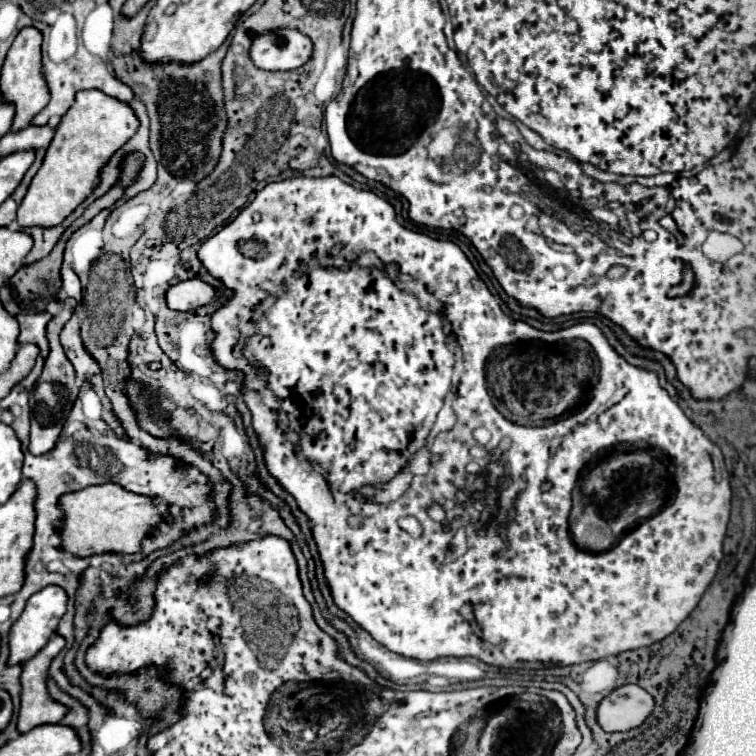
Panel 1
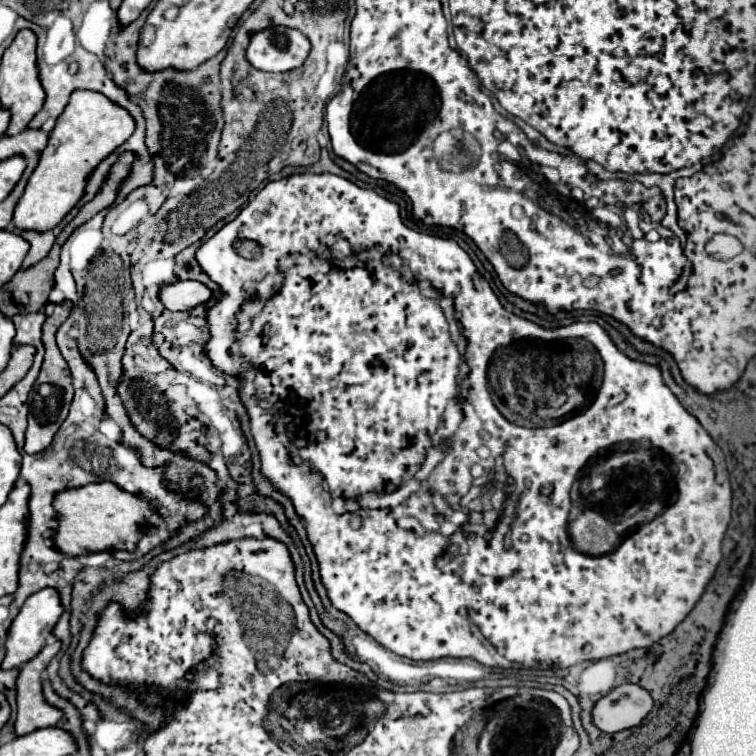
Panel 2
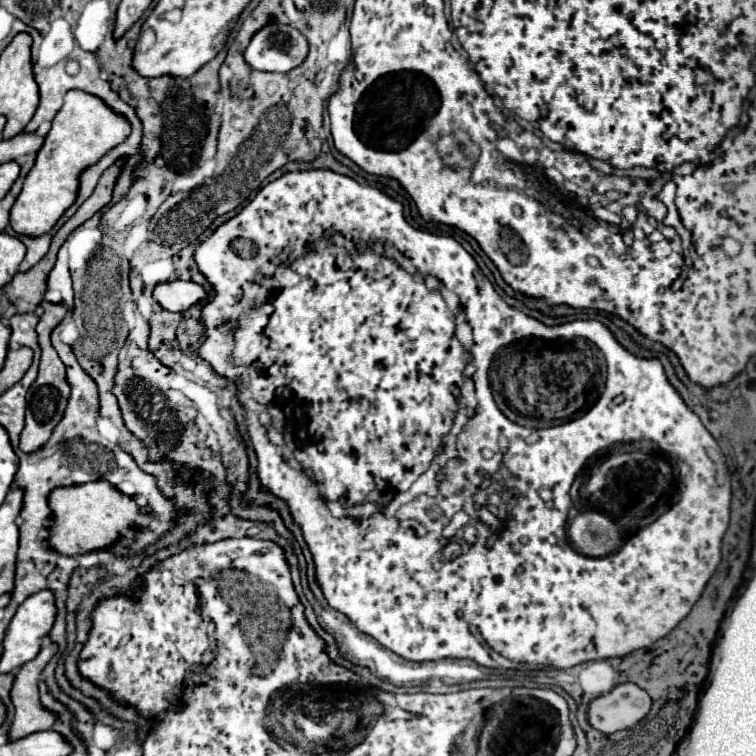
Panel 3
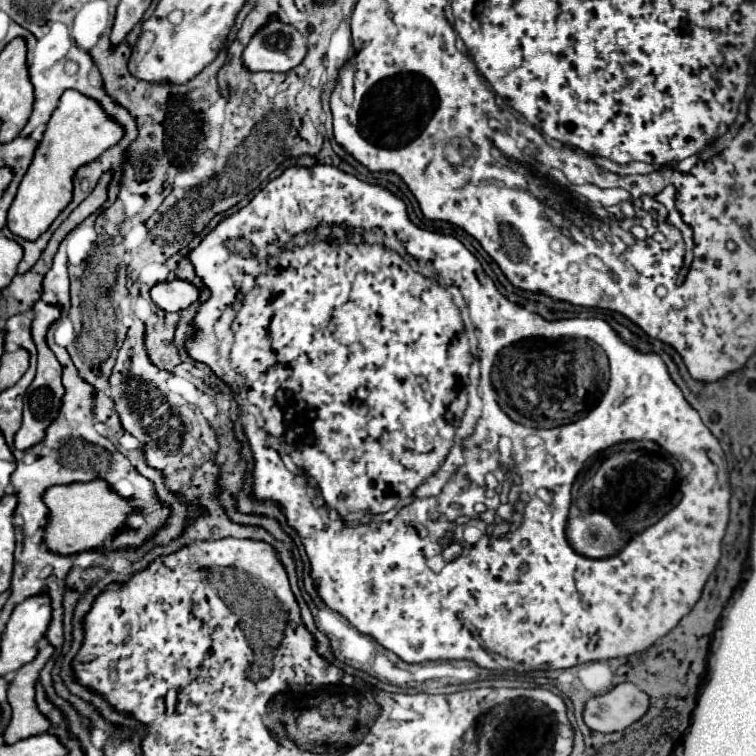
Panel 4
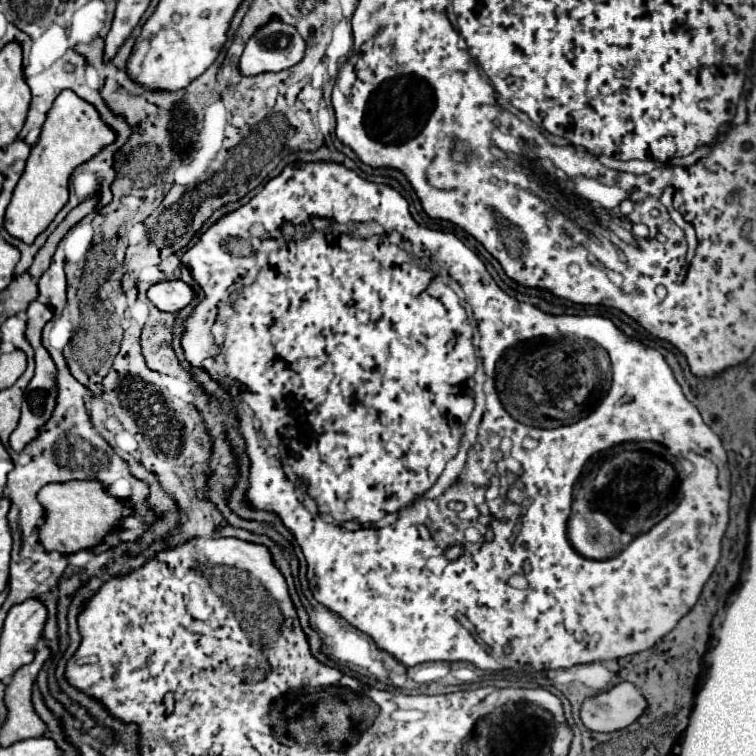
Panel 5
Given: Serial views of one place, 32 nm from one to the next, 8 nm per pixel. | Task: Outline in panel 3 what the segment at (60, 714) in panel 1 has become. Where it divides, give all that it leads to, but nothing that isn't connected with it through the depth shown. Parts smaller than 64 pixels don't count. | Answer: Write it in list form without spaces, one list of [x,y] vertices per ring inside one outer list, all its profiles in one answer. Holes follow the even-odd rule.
[[[44,638],[38,656],[34,660],[30,660],[28,664],[24,664],[16,672],[14,684],[10,690],[12,704],[16,706],[14,708],[14,720],[12,720],[12,726],[8,730],[10,742],[20,740],[20,738],[34,734],[34,732],[42,732],[42,730],[52,728],[56,718],[52,712],[48,712],[40,706],[38,680],[40,680],[42,668],[56,654],[56,650],[58,650],[58,646],[50,638]]]

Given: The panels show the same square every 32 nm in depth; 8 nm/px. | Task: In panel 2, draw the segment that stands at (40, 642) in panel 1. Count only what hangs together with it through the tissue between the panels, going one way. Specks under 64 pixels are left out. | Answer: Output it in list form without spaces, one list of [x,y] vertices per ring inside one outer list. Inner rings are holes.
[[[44,588],[36,594],[32,594],[20,608],[18,616],[12,620],[12,626],[8,630],[8,638],[6,638],[6,656],[2,660],[2,670],[12,670],[22,666],[24,662],[32,660],[40,648],[44,646],[46,638],[52,634],[54,624],[58,622],[62,614],[62,606],[60,606],[60,596],[54,588]]]

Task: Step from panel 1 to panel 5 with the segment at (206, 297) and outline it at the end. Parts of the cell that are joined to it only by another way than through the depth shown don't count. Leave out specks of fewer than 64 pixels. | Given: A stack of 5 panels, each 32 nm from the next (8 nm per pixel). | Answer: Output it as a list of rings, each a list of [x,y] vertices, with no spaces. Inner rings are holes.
[[[172,280],[172,282],[160,282],[154,284],[148,292],[146,292],[148,300],[162,312],[178,312],[184,306],[188,306],[194,300],[194,290],[180,282],[180,280]]]

